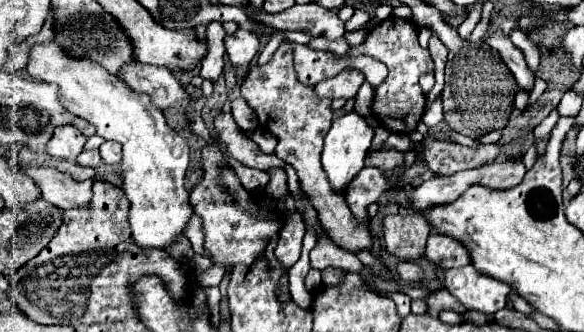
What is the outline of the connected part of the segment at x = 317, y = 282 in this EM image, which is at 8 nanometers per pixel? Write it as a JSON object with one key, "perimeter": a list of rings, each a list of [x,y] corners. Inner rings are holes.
{"perimeter":[[[311,269],[305,278],[305,288],[309,292],[313,292],[322,286],[321,271]]]}

